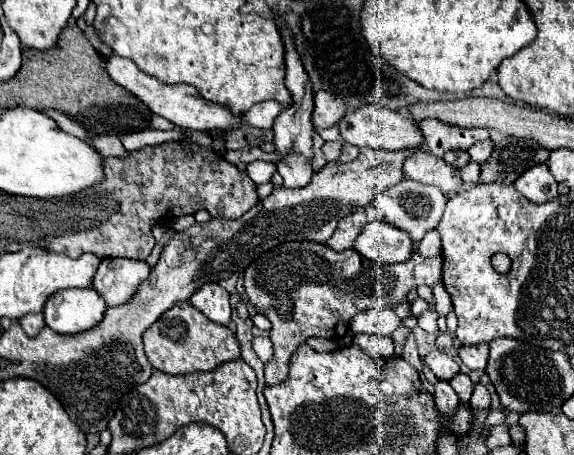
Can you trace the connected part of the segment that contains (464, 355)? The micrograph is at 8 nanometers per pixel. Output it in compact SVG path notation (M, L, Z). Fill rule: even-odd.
M476 345L476 347L460 347L460 359L468 369L486 371L488 365L488 345Z

